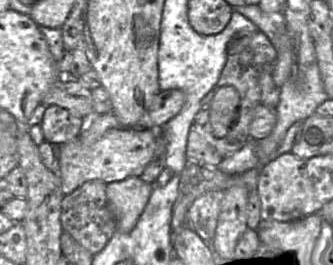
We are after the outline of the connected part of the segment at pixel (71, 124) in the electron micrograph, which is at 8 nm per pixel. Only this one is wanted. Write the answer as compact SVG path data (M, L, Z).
M47 106L41 122L44 141L53 146L64 145L77 139L88 121L89 119L77 117L60 106Z

